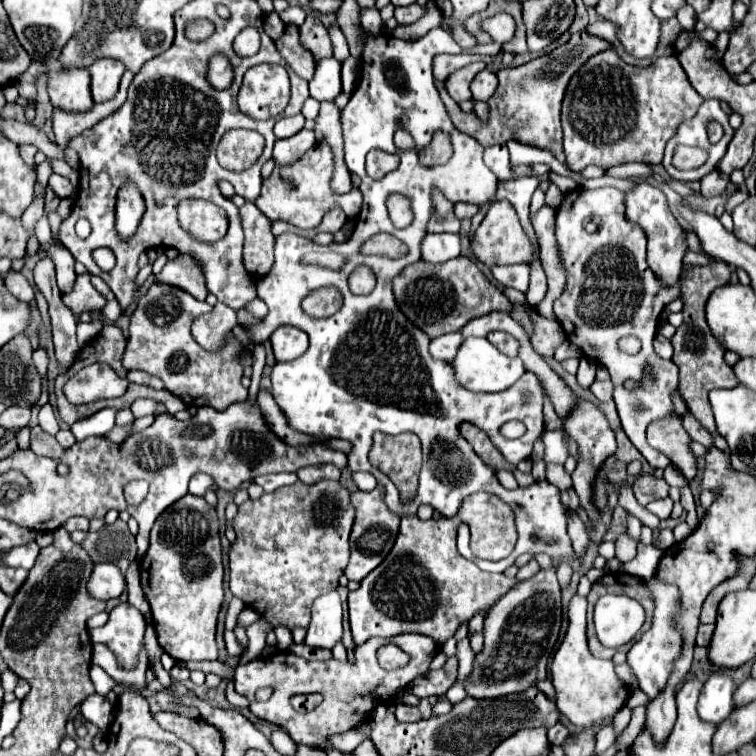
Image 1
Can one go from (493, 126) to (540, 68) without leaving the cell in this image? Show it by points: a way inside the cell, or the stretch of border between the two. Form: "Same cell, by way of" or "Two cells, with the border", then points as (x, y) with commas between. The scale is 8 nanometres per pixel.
Same cell, by way of (523, 100)

